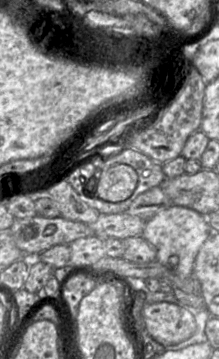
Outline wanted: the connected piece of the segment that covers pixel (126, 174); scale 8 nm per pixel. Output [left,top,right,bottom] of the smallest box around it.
[97,165,137,203]

